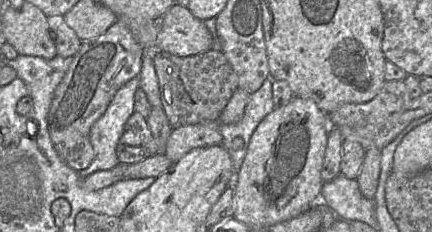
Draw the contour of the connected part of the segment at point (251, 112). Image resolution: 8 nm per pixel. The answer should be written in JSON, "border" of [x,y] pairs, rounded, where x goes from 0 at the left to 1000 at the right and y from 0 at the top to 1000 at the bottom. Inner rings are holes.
{"border":[[[623,328],[613,341],[604,375],[576,414],[560,513],[539,534],[509,534],[507,565],[514,582],[514,625],[530,659],[542,750],[528,806],[544,815],[553,733],[572,659],[586,569],[597,534],[637,466],[630,409],[632,336]],[[558,591],[565,608],[563,629],[539,642],[539,603]]]}

